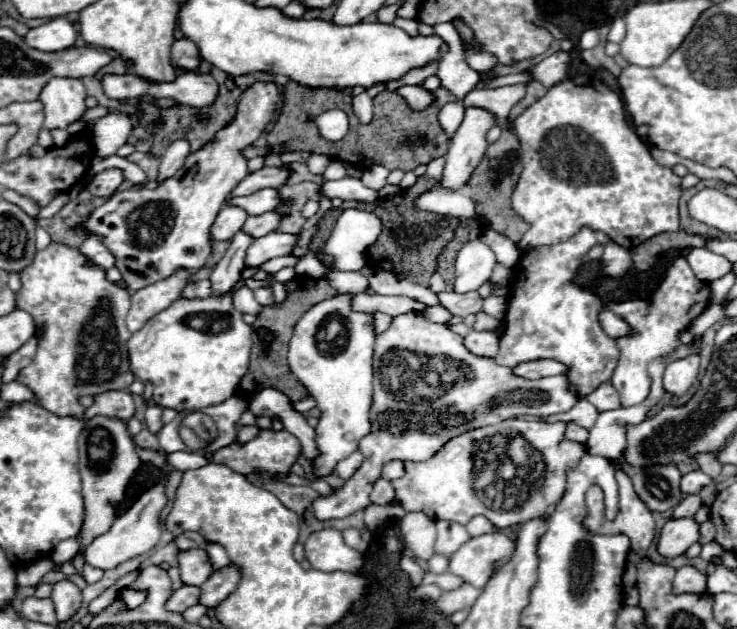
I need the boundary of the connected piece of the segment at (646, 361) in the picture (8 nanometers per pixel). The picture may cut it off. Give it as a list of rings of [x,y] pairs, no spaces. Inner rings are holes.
[[[684,255],[662,257],[660,265],[662,265],[662,275],[654,285],[640,283],[636,289],[630,289],[628,297],[606,303],[606,309],[624,319],[632,329],[630,335],[616,339],[620,357],[614,375],[610,379],[610,383],[620,393],[620,403],[624,407],[640,405],[648,397],[652,385],[652,379],[648,375],[648,365],[656,359],[664,359],[670,353],[674,353],[682,345],[680,333],[684,333],[690,327],[690,323],[708,307],[710,285],[706,281],[700,281],[692,273],[692,267],[688,265]],[[642,291],[646,291],[646,297],[642,297]]]

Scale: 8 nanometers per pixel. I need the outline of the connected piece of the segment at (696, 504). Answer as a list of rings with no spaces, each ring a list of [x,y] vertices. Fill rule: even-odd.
[[[692,493],[686,499],[682,499],[682,503],[674,509],[672,517],[694,517],[694,513],[702,507],[702,497]]]

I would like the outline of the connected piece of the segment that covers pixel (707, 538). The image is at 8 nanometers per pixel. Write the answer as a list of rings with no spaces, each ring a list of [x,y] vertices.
[[[708,519],[708,521],[704,521],[702,525],[700,525],[700,543],[704,545],[704,543],[710,543],[710,541],[714,541],[714,537],[716,537],[716,527],[712,525],[712,521]]]

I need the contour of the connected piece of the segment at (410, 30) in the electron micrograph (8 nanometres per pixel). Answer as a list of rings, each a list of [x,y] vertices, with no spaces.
[[[396,17],[394,19],[394,27],[404,29],[410,37],[416,37],[418,35],[418,23],[414,19],[400,19],[400,17]]]

